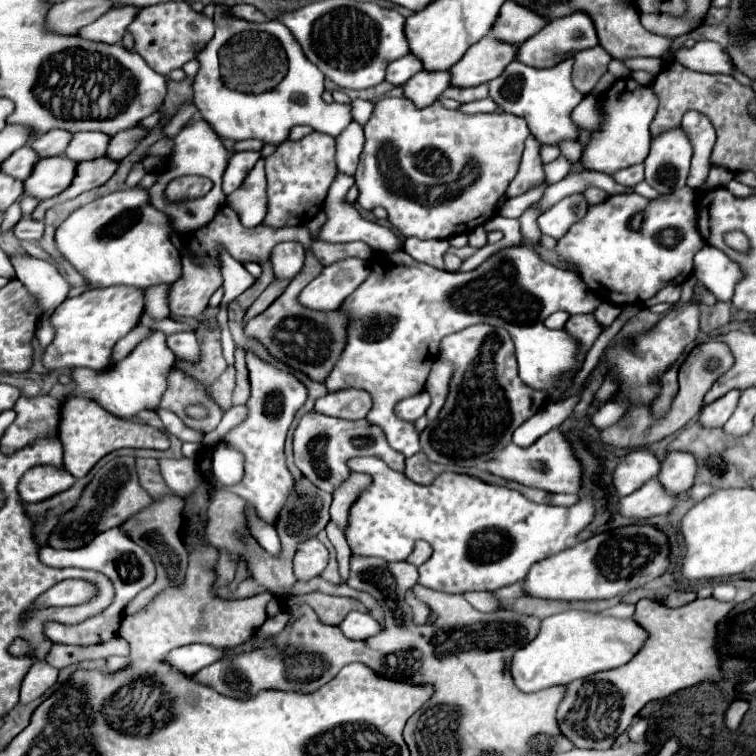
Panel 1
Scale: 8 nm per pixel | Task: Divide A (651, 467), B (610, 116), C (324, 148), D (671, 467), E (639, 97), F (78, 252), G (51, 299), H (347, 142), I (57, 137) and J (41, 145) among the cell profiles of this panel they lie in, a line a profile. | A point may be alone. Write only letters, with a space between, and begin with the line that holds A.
A
B E
C
D
F
G
H
I J

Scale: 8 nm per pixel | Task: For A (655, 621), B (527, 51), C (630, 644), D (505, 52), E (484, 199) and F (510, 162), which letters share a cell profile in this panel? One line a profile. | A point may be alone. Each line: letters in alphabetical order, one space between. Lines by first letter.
A
B
C
D
E F

